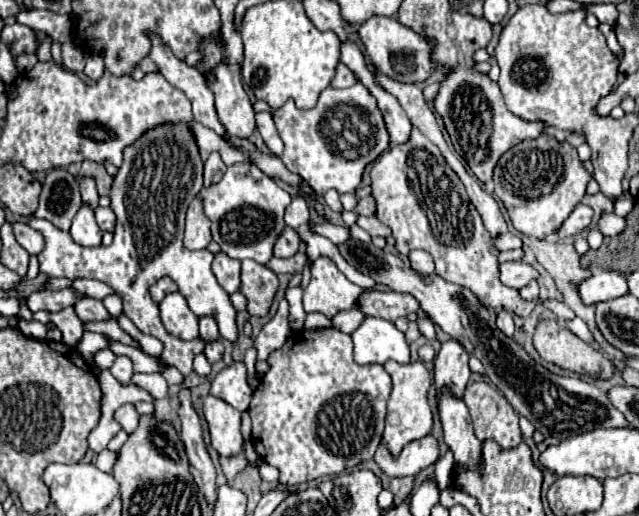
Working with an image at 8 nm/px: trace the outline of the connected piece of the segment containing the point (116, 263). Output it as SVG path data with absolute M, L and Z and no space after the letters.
M188 122L160 124L146 134L142 134L134 144L124 148L124 160L112 178L110 186L110 208L116 212L116 230L114 242L110 246L86 248L74 244L70 232L58 230L52 222L42 218L30 218L30 226L38 230L46 246L38 254L40 270L54 278L94 278L112 286L124 302L126 316L138 326L140 332L152 334L164 342L164 352L160 362L166 366L176 366L182 374L192 370L192 360L198 352L204 350L200 340L178 340L168 334L156 312L156 324L152 328L144 326L144 304L150 302L148 288L152 282L168 276L180 280L182 266L182 286L184 296L196 316L212 316L220 326L220 336L234 342L236 328L236 310L228 300L228 292L214 278L210 264L212 254L208 250L188 250L182 244L184 234L184 216L188 204L202 190L202 158L198 152L196 136Z

